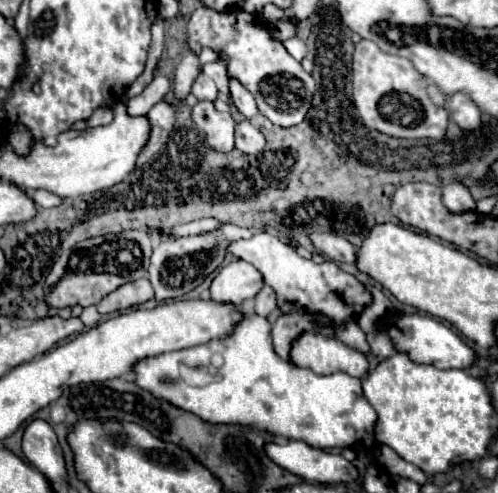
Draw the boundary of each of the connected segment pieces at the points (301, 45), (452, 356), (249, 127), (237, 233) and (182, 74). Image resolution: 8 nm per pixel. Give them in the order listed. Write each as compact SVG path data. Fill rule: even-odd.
M290 37L284 45L286 45L288 53L290 53L294 59L298 59L298 61L304 59L304 55L306 55L306 43L304 43L300 37Z
M402 315L392 323L392 327L388 329L388 335L396 345L396 349L402 353L408 353L410 359L416 363L428 363L438 369L468 369L476 361L476 351L470 345L466 345L450 327L430 317Z
M242 121L236 127L236 149L240 149L246 155L256 155L264 149L266 139L262 131L252 121Z
M220 225L214 231L192 235L192 237L178 237L178 239L164 239L152 253L152 261L148 267L148 279L156 291L156 301L176 299L186 295L188 291L196 289L210 273L214 273L224 257L228 255L228 245L238 239L252 237L250 229L242 229L236 225Z
M184 55L184 59L178 63L174 73L174 99L182 101L190 95L192 83L200 73L198 57L196 55Z

